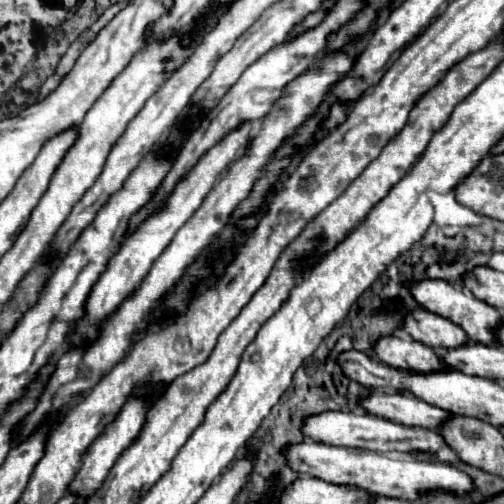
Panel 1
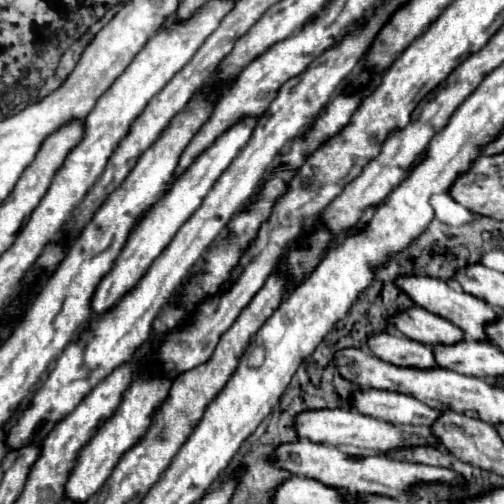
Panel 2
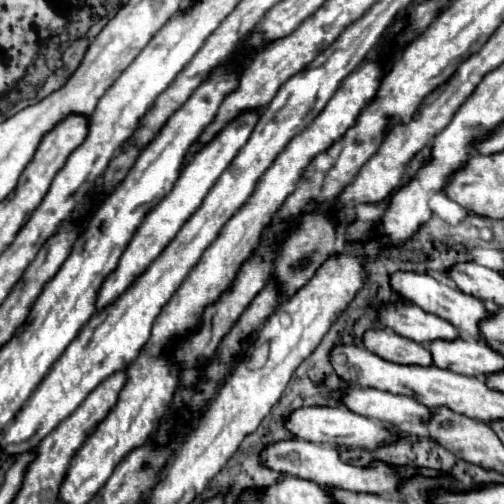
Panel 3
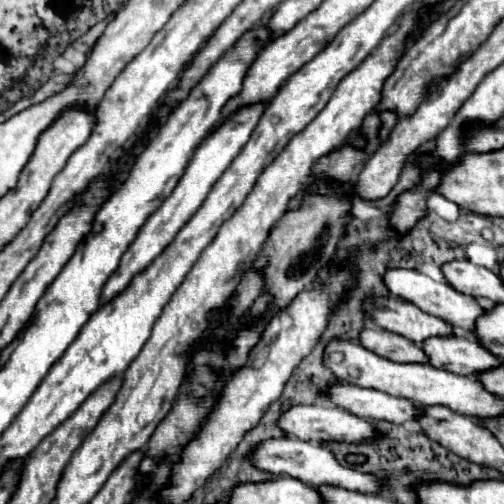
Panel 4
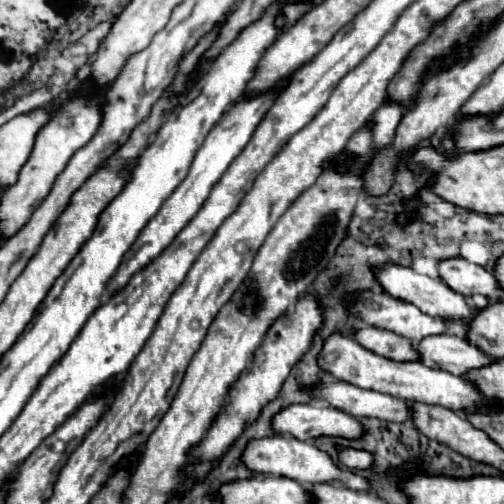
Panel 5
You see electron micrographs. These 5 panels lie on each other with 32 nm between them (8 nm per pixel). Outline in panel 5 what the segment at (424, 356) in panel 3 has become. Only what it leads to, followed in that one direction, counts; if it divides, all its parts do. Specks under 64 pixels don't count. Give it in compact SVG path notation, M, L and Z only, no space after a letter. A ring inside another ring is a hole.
M362 326L354 332L354 340L362 344L366 350L386 356L396 362L410 362L418 360L418 354L412 346L412 342L404 336L398 336L394 332L388 332L384 328L376 326Z

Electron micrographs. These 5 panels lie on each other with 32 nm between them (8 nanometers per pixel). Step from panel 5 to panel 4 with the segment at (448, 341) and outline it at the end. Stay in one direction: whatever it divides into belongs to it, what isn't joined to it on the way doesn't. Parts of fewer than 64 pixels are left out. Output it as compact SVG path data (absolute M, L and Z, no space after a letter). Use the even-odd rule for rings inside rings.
M434 336L422 342L422 350L428 356L428 364L448 370L460 376L474 376L500 364L500 358L492 356L476 340L458 336Z

